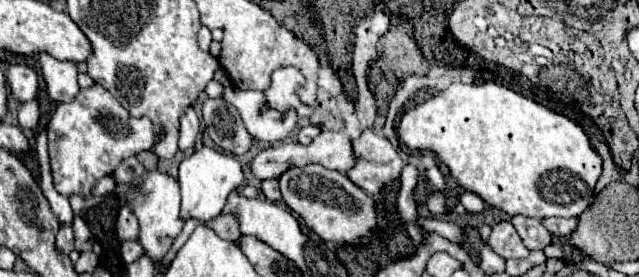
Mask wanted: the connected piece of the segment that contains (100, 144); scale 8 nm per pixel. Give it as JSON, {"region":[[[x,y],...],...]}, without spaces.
{"region":[[[104,87],[82,89],[72,103],[60,103],[48,123],[48,155],[56,191],[64,197],[88,197],[98,179],[112,175],[124,159],[152,149],[156,137],[158,133],[150,119],[130,117]]]}

